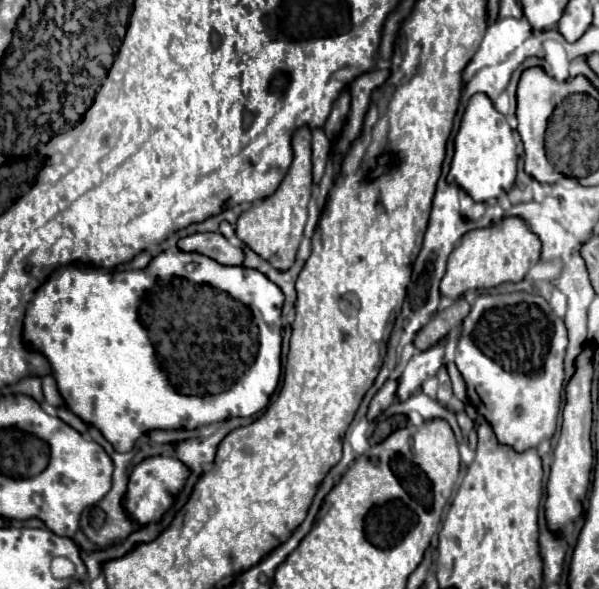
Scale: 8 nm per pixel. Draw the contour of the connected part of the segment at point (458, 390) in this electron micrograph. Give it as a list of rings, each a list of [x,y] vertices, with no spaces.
[[[454,362],[445,363],[447,371],[449,371],[449,376],[452,383],[453,393],[454,395],[462,401],[467,399],[467,389],[465,382],[461,379],[461,375],[459,375],[459,371],[457,371],[457,367]]]

